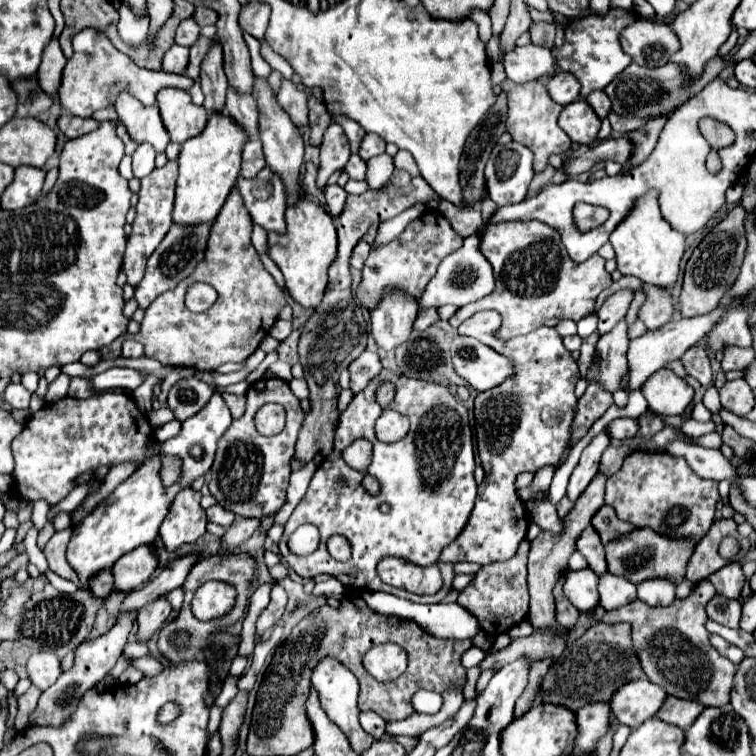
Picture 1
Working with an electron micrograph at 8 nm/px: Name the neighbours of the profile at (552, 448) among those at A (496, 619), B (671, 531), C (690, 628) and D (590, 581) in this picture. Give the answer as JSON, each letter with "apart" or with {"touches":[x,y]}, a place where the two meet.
{"A":{"touches":[504,560]},"B":"apart","C":"apart","D":"apart"}

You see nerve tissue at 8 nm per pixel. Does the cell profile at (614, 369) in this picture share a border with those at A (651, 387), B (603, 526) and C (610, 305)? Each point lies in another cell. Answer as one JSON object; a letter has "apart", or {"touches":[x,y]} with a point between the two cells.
{"A":"apart","B":"apart","C":{"touches":[613,328]}}

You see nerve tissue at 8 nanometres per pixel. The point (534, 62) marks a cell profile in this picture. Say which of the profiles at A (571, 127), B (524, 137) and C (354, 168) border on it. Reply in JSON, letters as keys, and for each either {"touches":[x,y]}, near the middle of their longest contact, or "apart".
{"A":"apart","B":{"touches":[522,83]},"C":"apart"}

